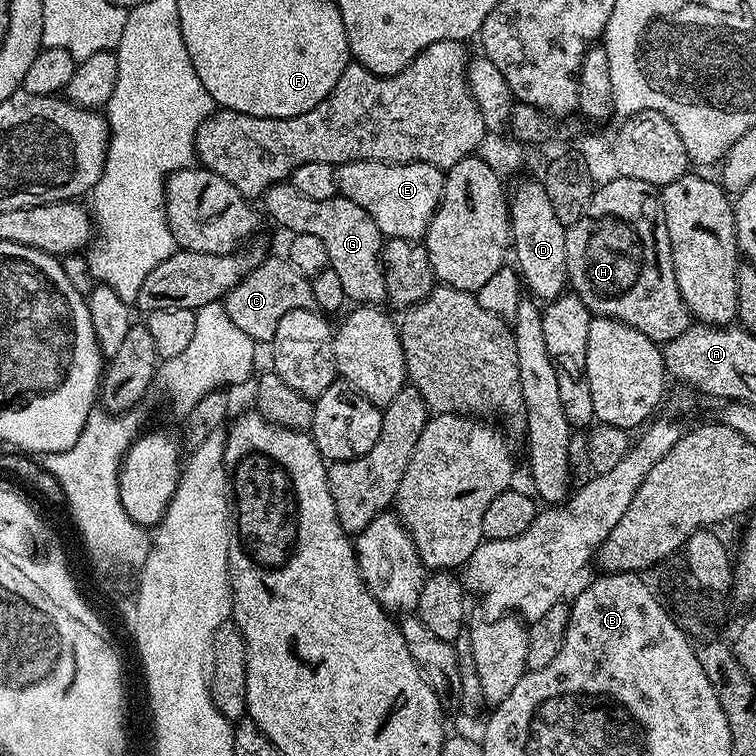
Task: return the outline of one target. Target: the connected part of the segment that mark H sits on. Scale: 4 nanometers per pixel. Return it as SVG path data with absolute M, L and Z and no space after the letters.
M613 175L612 180L608 180L604 185L597 187L590 198L590 206L586 206L586 214L578 218L578 222L567 225L566 228L566 270L568 271L568 282L571 291L579 297L593 317L605 316L611 320L622 322L626 326L634 326L646 334L655 344L661 346L669 340L678 338L678 334L685 332L690 323L690 313L686 302L682 302L682 294L678 290L678 282L674 278L674 262L672 261L672 247L670 238L666 230L666 218L664 217L664 207L658 195L657 185L650 182L638 182L638 178L626 178L625 176Z

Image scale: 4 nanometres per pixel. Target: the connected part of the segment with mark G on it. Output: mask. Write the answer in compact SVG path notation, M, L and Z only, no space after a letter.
M281 182L267 188L262 203L269 218L274 223L289 228L289 233L301 232L322 238L328 255L328 267L334 270L334 274L338 274L338 278L342 278L342 290L353 305L380 306L387 301L388 287L384 266L380 262L385 237L381 236L374 218L370 218L362 206L339 194L321 200L306 198L306 194L294 190L290 182Z

